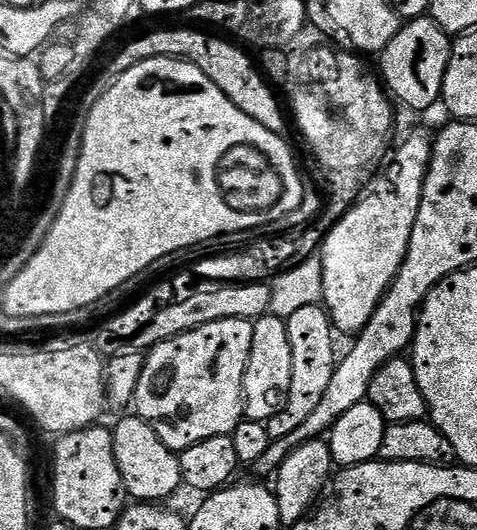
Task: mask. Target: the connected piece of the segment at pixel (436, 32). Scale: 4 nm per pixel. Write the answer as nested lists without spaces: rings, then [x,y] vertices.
[[[432,18],[407,20],[394,37],[394,41],[390,41],[390,45],[386,45],[386,49],[379,56],[379,74],[387,90],[397,100],[406,102],[419,113],[424,113],[427,107],[432,107],[435,103],[439,104],[444,90],[446,69],[452,56],[452,45],[453,40]]]

